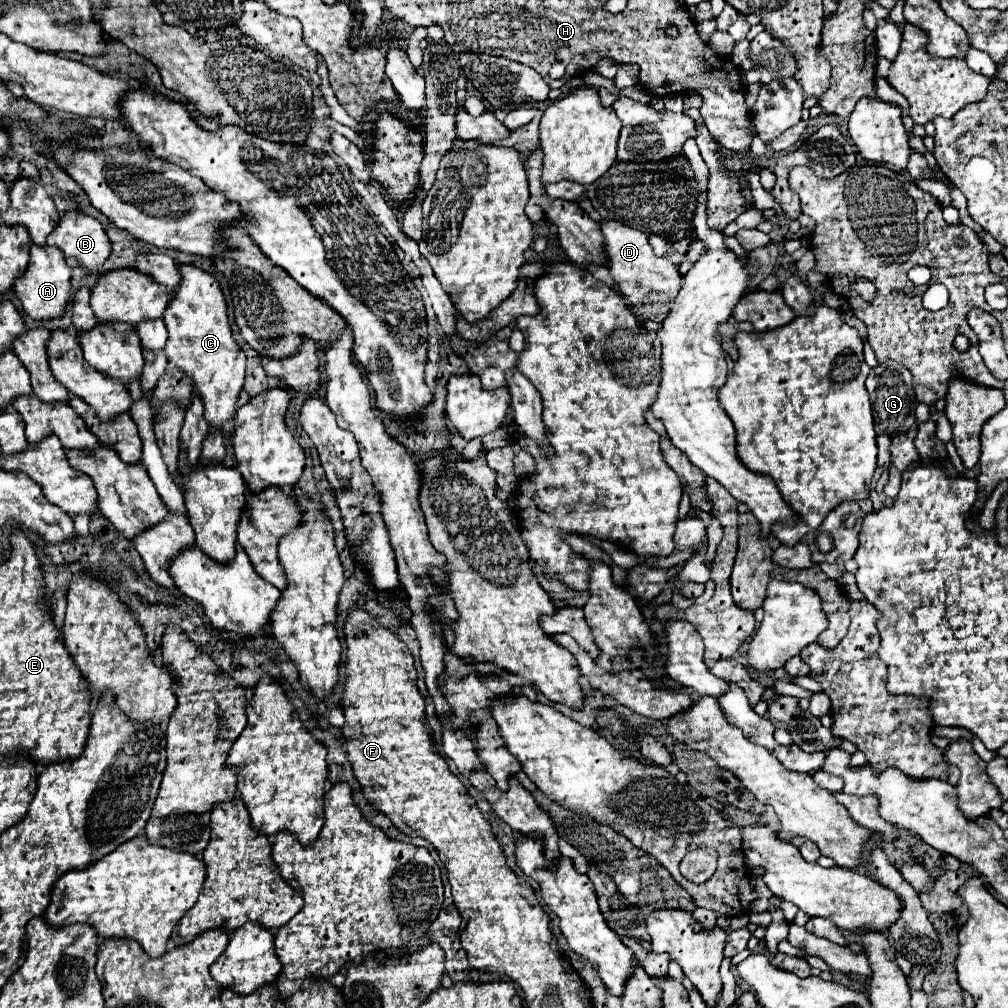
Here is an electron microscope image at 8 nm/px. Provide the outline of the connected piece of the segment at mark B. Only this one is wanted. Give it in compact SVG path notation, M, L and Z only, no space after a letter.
M67 212L61 216L57 228L47 236L47 244L49 246L57 246L63 254L67 264L73 266L81 266L87 270L97 270L105 264L105 260L111 254L111 242L103 230L103 226L99 224L99 220L95 220L93 216L81 214L81 212Z

